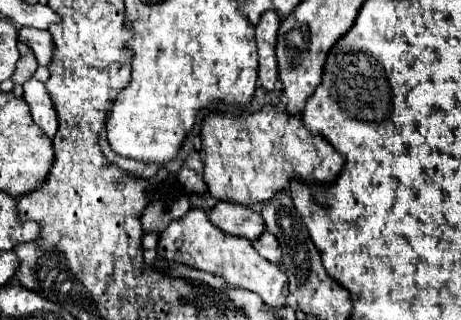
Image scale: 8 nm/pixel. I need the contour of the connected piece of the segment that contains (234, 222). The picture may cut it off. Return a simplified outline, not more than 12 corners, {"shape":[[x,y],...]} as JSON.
{"shape":[[218,201],[208,219],[254,241],[266,227],[252,207]]}

